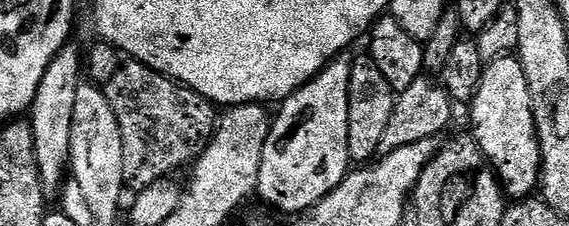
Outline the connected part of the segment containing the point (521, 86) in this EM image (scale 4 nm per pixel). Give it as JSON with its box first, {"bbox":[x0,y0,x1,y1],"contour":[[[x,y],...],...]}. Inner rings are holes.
{"bbox":[469,57,542,201],"contour":[[[517,57],[492,59],[485,64],[480,89],[476,89],[474,102],[469,104],[470,123],[474,140],[482,151],[482,156],[490,164],[503,192],[511,200],[522,201],[539,190],[542,177],[542,150],[538,144],[538,130],[532,111],[532,97],[528,89],[528,77],[524,77],[522,62]]]}

